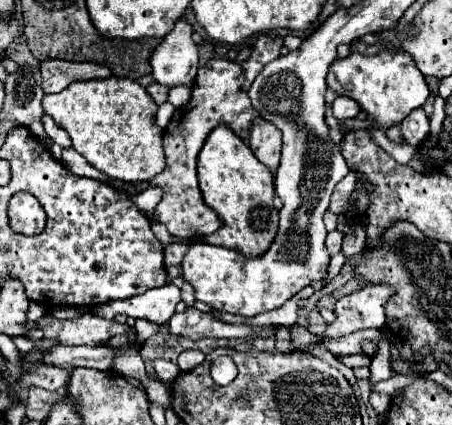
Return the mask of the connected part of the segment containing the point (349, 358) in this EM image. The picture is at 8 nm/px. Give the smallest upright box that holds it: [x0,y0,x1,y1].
[335,353,371,367]

